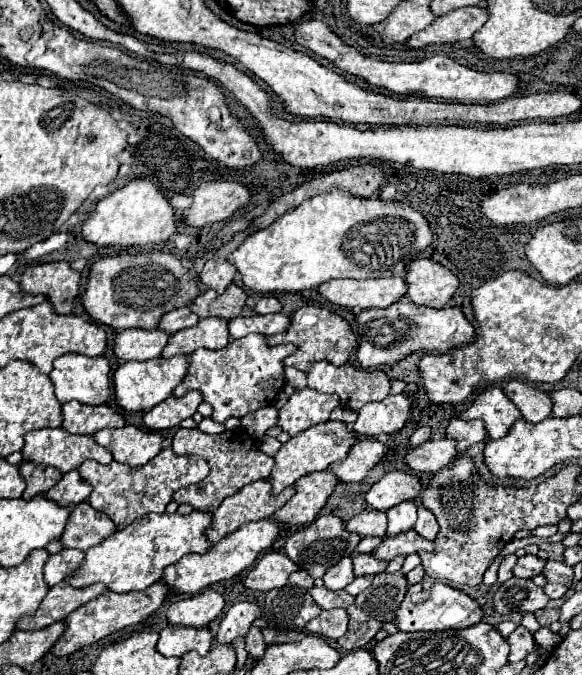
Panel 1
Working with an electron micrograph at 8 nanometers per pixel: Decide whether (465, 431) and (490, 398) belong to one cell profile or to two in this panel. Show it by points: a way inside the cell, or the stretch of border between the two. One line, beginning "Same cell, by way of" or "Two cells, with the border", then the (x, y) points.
Two cells, with the border (457, 417), (460, 417), (462, 420), (467, 421), (480, 419), (484, 423), (488, 438)

